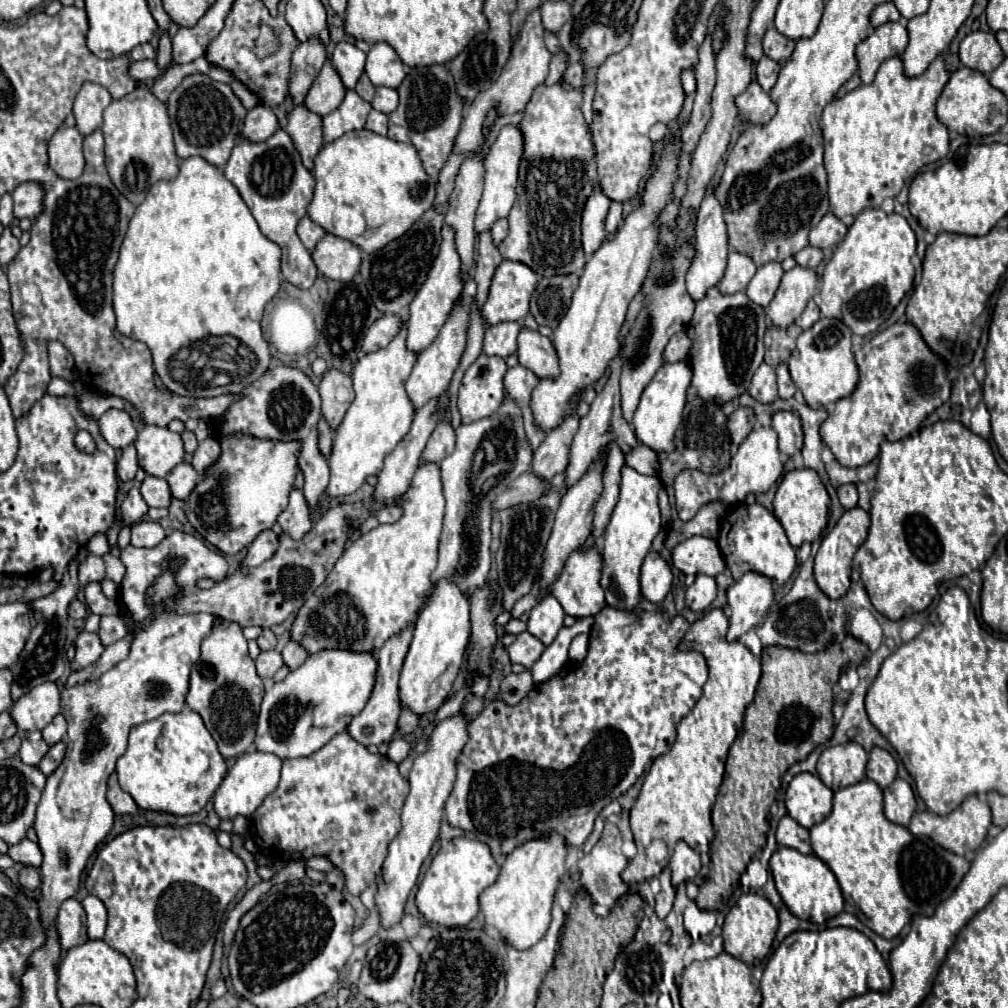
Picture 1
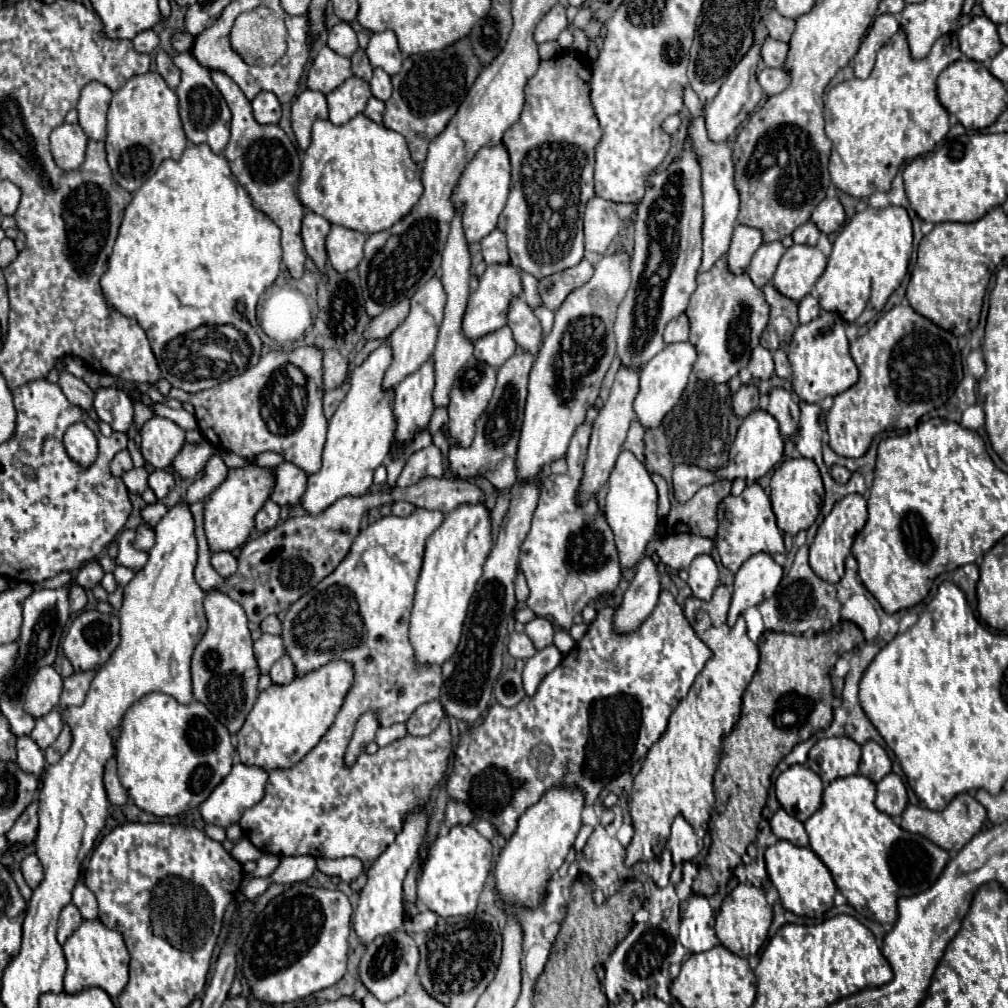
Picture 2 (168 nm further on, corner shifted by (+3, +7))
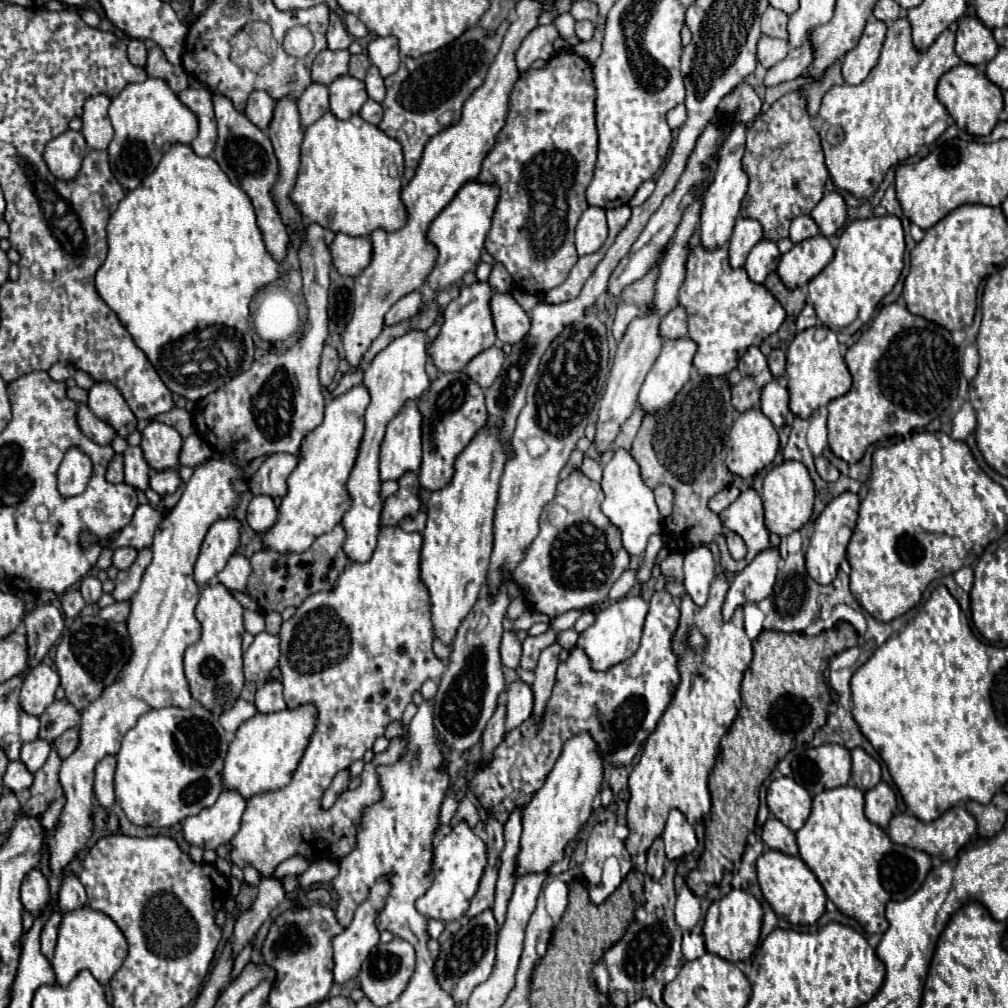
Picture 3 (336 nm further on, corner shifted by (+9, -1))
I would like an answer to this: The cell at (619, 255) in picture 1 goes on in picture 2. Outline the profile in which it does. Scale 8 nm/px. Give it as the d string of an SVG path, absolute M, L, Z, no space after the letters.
M626 250L604 254L594 264L594 276L572 290L556 310L552 332L544 338L540 354L530 370L524 424L518 444L518 478L544 478L548 466L564 458L570 438L586 418L586 410L600 392L610 362L616 356L614 320L626 290L630 288L630 254Z

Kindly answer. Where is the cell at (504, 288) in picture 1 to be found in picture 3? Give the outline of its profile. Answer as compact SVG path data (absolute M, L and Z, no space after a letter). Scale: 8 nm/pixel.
M476 282L472 286L464 286L454 298L446 310L444 310L444 322L440 326L440 332L434 342L428 344L428 356L432 358L434 366L438 372L460 372L466 368L466 364L478 356L480 352L488 350L490 346L496 344L496 332L492 326L492 316L490 316L490 298L494 290L488 282Z

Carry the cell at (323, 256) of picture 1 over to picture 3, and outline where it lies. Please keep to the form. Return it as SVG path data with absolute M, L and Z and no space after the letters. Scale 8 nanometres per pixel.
M336 234L330 250L336 270L344 276L358 276L372 260L372 242L366 236L352 238L348 234Z

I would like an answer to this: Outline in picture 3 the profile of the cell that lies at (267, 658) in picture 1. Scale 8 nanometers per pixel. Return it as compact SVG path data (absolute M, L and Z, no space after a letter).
M268 632L254 636L254 642L244 652L244 676L248 682L262 682L278 666L280 638Z

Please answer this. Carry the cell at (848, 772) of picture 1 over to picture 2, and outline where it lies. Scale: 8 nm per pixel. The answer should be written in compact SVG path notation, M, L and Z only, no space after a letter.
M824 738L818 740L816 746L810 750L806 766L816 772L824 782L832 782L836 778L856 774L860 756L860 744L856 744L852 738Z

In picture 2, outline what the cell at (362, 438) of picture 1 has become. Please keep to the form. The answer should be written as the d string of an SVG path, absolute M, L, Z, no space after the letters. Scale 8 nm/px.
M384 342L372 350L360 366L352 370L350 390L340 402L328 424L328 436L322 454L322 470L308 476L308 488L302 496L302 506L310 514L320 514L342 496L360 496L368 492L374 470L386 460L394 438L394 390L382 388L382 378L390 368L394 354Z

